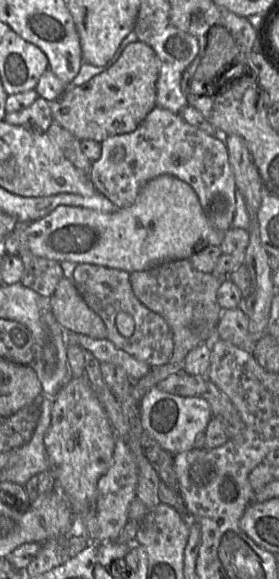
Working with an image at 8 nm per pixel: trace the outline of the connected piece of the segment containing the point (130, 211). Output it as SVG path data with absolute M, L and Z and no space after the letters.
M168 174L143 185L135 202L111 213L83 207L59 205L41 219L27 226L27 245L32 254L57 262L91 263L117 268L128 273L143 271L171 260L189 259L202 244L221 245L226 231L215 228L205 215L194 189Z

